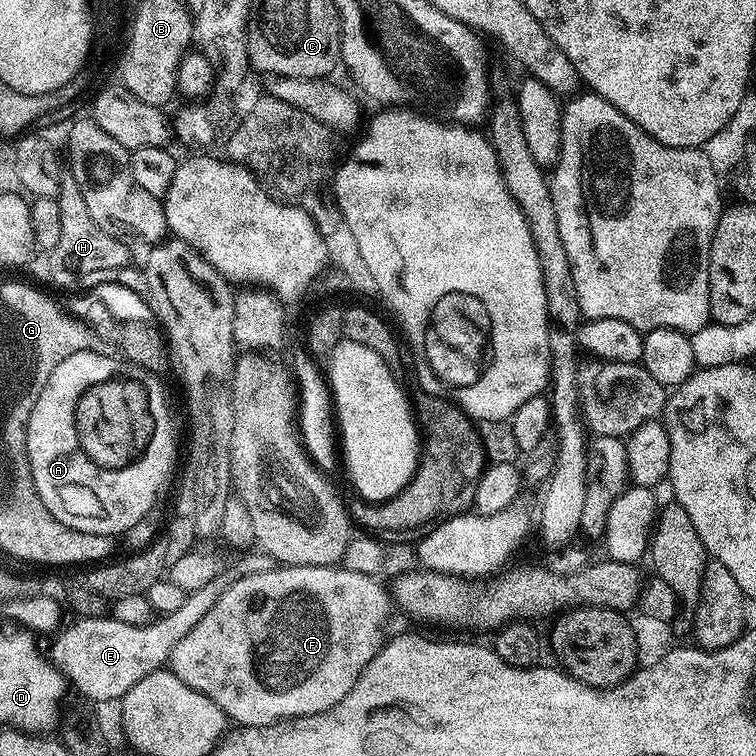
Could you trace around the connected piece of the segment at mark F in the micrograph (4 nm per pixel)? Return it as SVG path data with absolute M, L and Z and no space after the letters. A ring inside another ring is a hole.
M277 566L274 570L242 578L238 582L234 582L234 586L230 586L230 590L226 590L226 594L222 594L222 598L218 598L218 602L214 602L214 606L210 606L206 618L202 618L202 622L198 622L198 626L194 626L194 630L190 630L190 634L186 634L186 638L182 638L182 642L178 642L174 646L170 657L170 670L178 678L182 678L182 682L186 682L186 686L190 686L190 690L198 690L198 694L206 694L206 698L210 698L210 702L214 702L214 706L221 708L231 723L233 720L233 725L242 728L261 728L293 716L309 716L318 714L322 710L330 710L330 706L338 706L338 702L342 702L342 698L346 698L346 694L350 694L350 690L354 690L354 682L358 682L358 674L362 674L362 670L366 670L370 658L374 658L374 654L378 654L378 650L386 643L384 627L388 624L390 592L385 585L383 588L378 581L376 576L358 574L350 566L322 568L318 566L298 566L297 568Z

